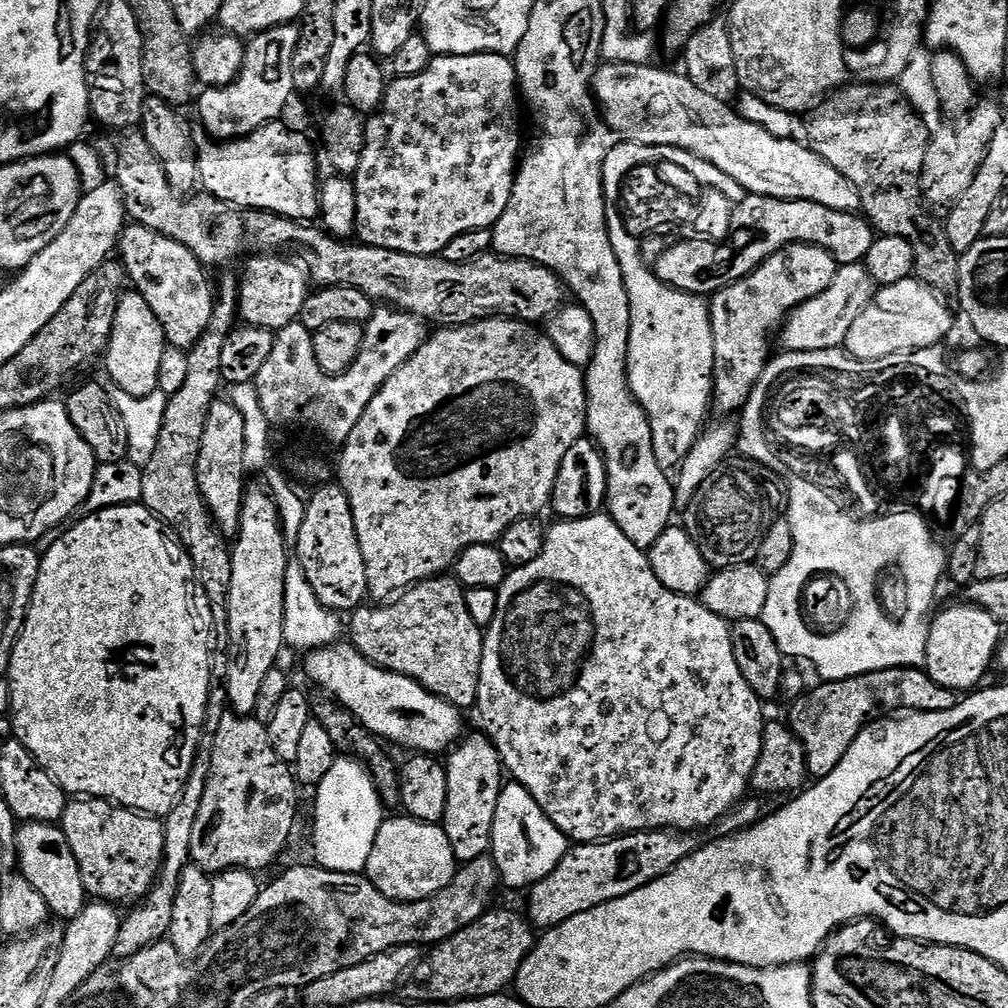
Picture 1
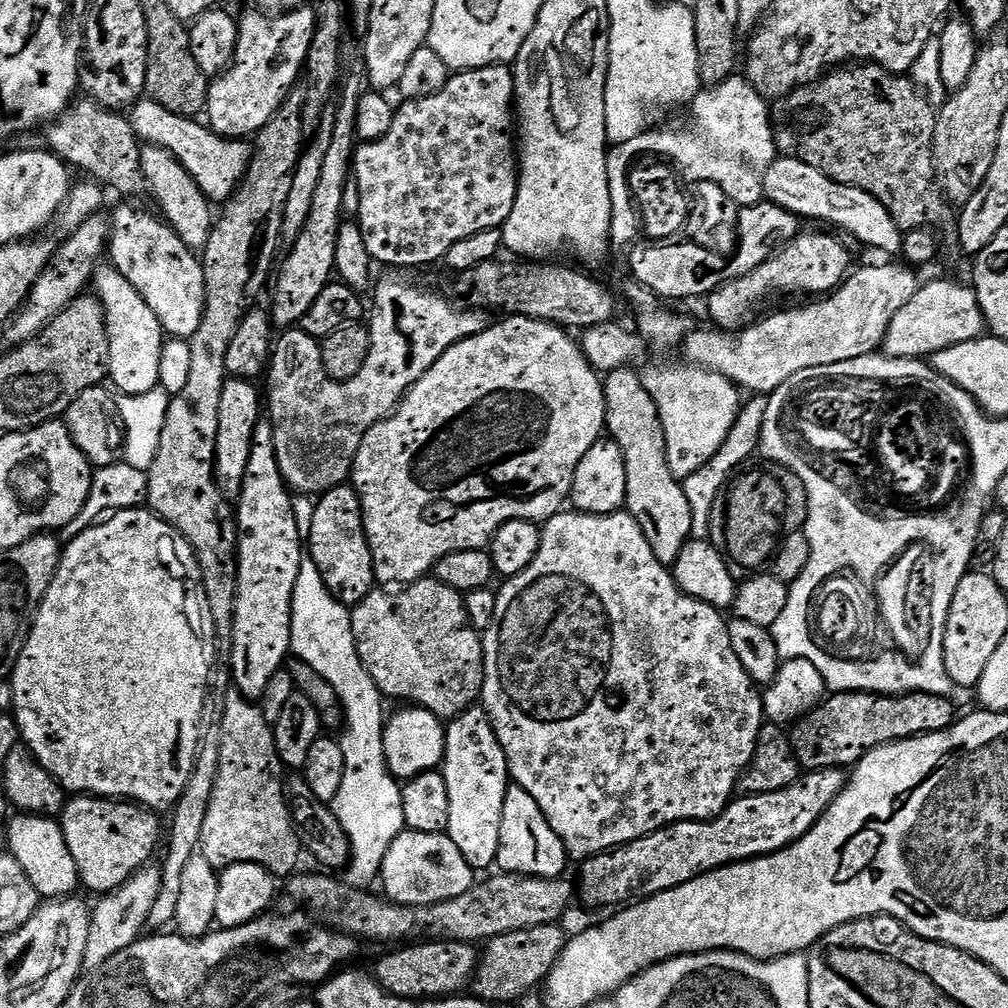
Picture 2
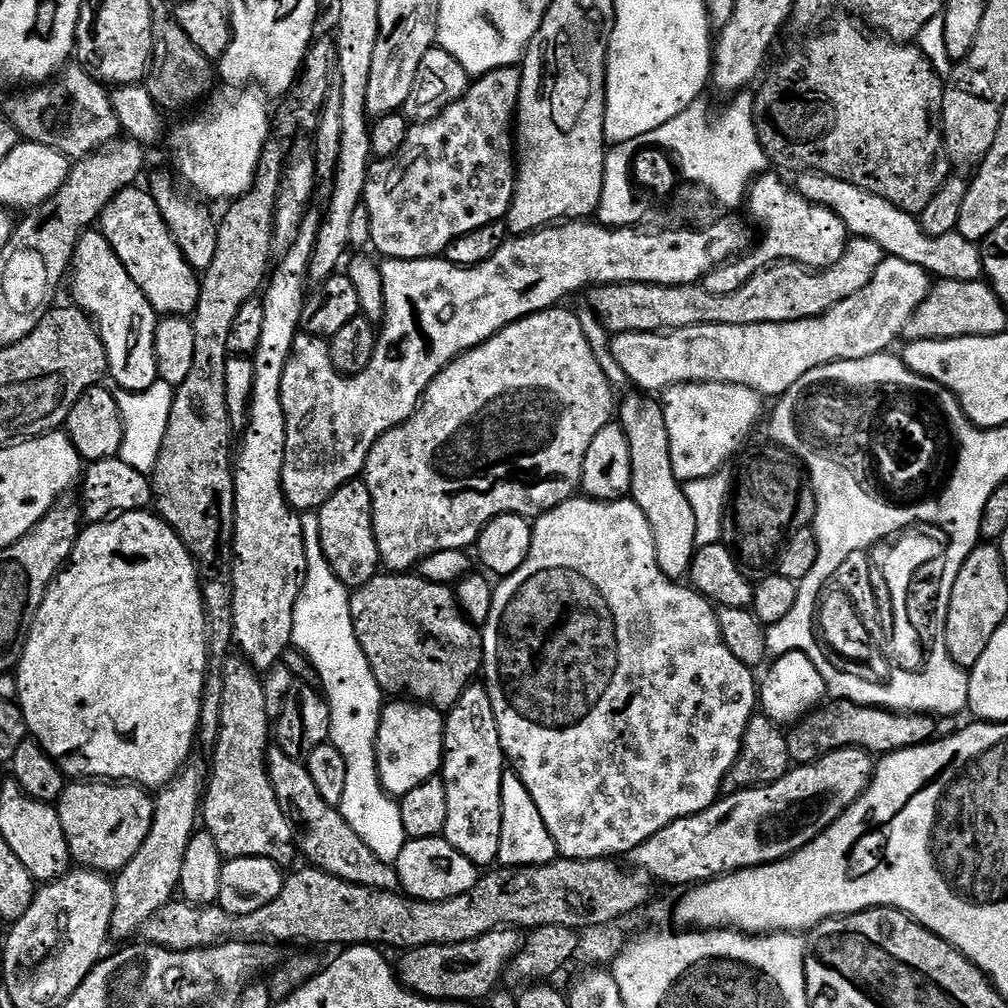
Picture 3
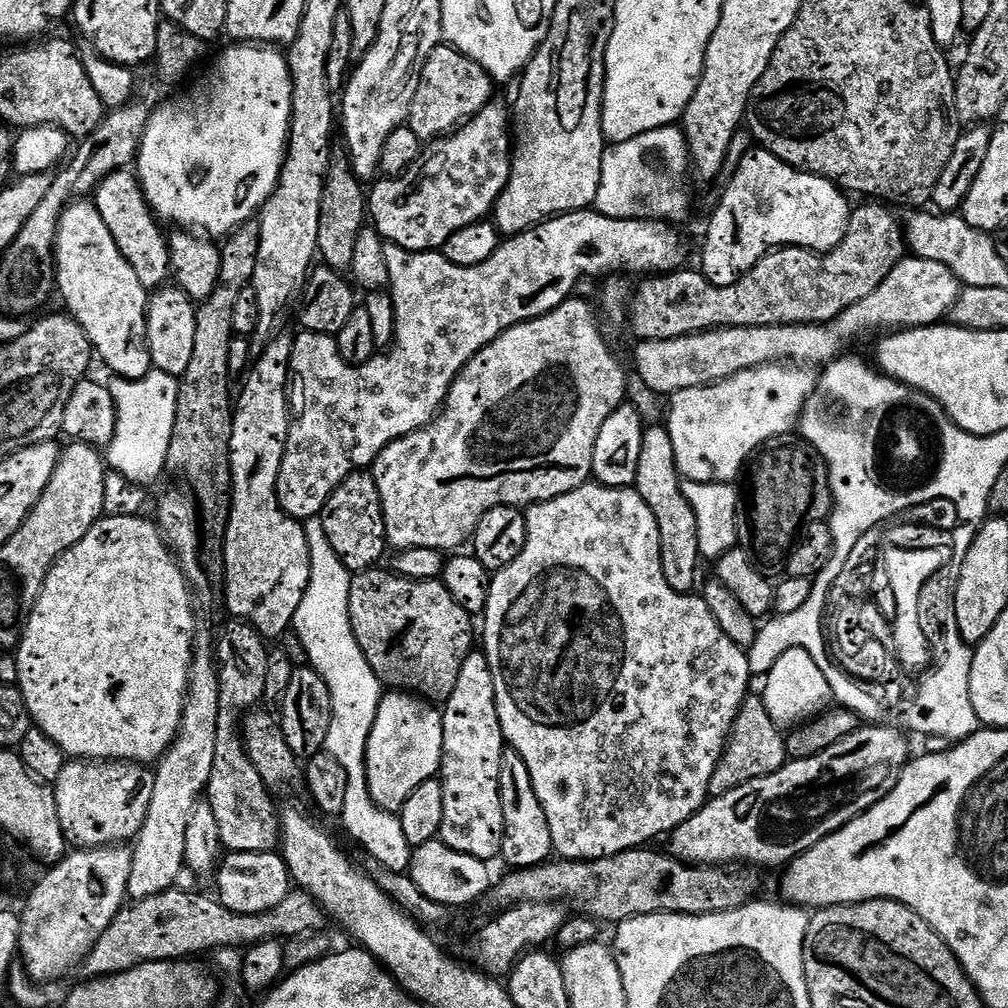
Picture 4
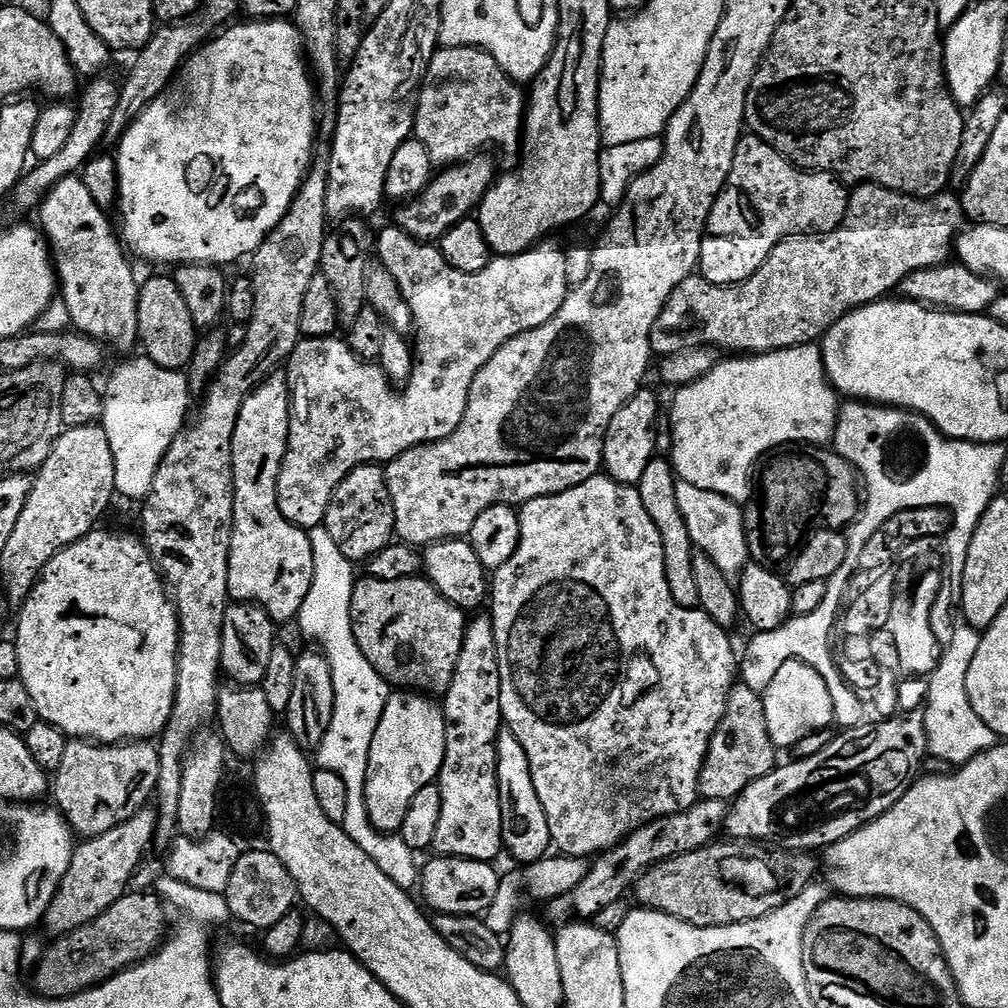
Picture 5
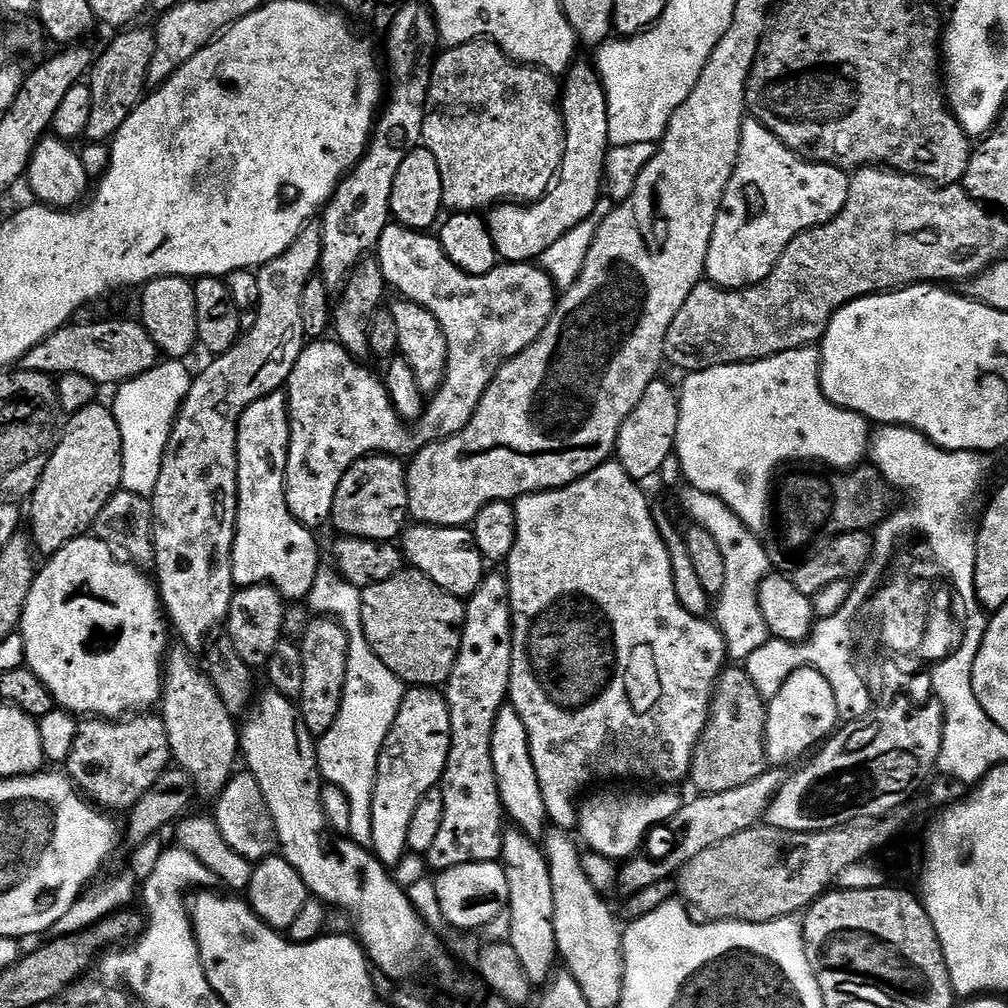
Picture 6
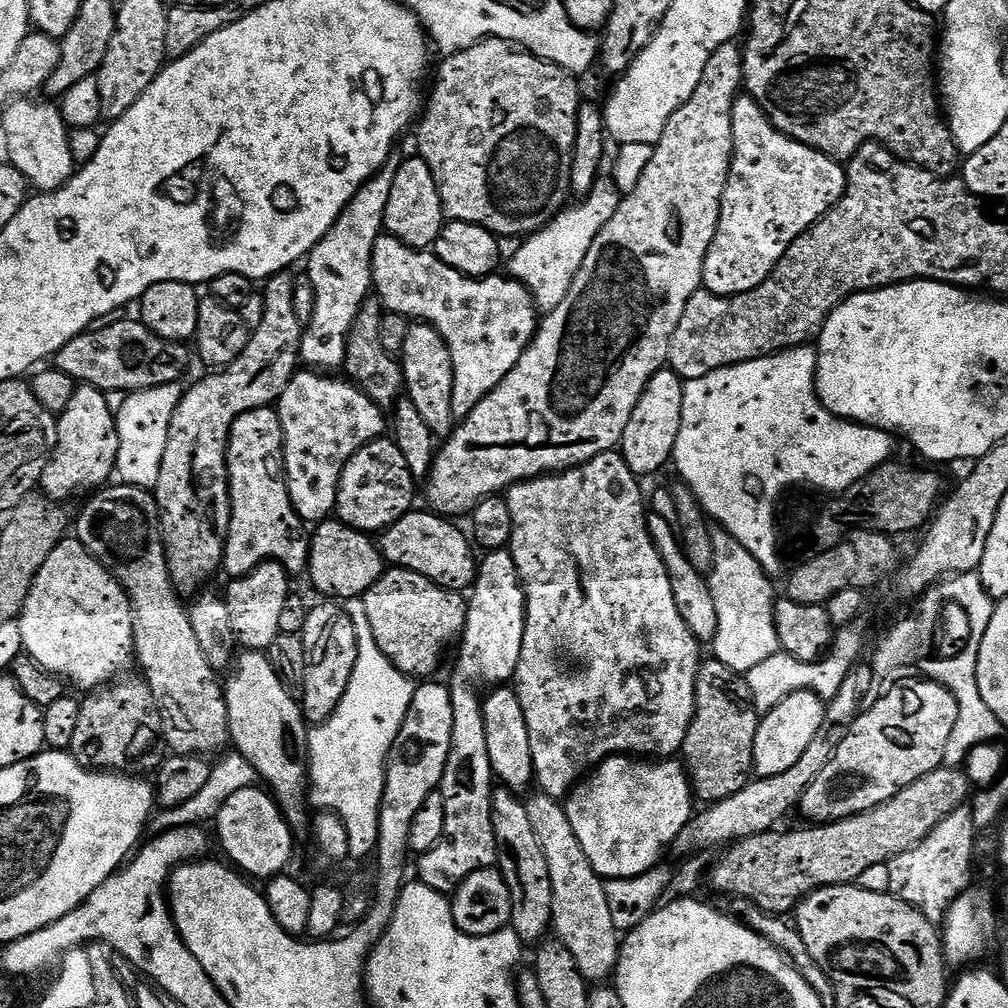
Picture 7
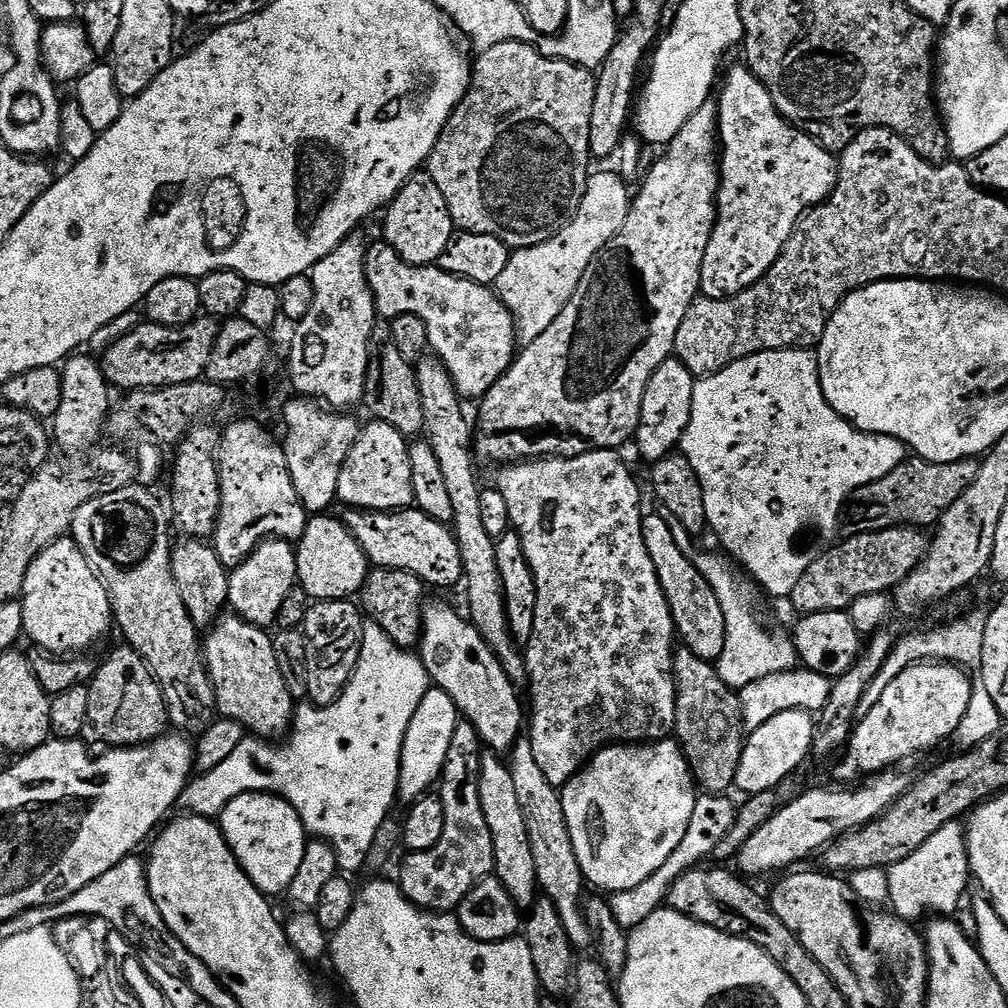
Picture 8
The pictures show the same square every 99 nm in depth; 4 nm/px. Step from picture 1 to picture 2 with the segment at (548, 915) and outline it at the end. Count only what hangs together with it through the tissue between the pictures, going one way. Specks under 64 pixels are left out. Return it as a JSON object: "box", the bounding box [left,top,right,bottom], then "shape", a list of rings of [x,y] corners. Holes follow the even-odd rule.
{"box":[578,768,846,906],"shape":[[[821,768],[812,770],[807,773],[805,780],[800,780],[797,784],[792,784],[789,788],[780,788],[777,792],[760,792],[757,796],[744,796],[733,799],[728,807],[720,813],[719,816],[710,820],[682,820],[679,824],[669,824],[667,828],[660,829],[659,832],[651,832],[648,836],[643,836],[637,840],[632,840],[629,844],[622,844],[618,848],[613,848],[611,852],[599,852],[596,856],[587,857],[583,861],[584,864],[580,868],[580,884],[578,880],[578,888],[584,891],[584,896],[592,904],[616,904],[615,906],[623,905],[625,902],[631,901],[632,896],[641,888],[644,894],[655,894],[657,892],[665,892],[668,888],[677,888],[680,884],[684,884],[687,880],[691,880],[694,876],[699,876],[701,872],[710,872],[713,868],[719,868],[725,864],[733,864],[737,860],[747,860],[754,856],[764,856],[770,852],[776,852],[779,848],[785,848],[793,841],[800,839],[816,824],[820,819],[821,813],[832,804],[832,799],[838,795],[846,783],[846,776],[841,769],[838,768]]]}

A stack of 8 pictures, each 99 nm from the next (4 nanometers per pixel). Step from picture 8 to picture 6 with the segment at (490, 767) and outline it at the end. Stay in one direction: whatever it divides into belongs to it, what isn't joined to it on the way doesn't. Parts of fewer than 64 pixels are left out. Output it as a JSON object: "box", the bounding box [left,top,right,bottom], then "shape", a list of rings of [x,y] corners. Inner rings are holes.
{"box":[499,826,558,986],"shape":[[[508,826],[504,829],[499,863],[504,865],[506,886],[508,887],[506,919],[509,938],[506,942],[510,946],[514,946],[514,954],[518,956],[518,962],[521,963],[522,970],[526,972],[526,978],[534,986],[543,986],[551,980],[552,973],[558,964],[558,942],[554,934],[554,886],[550,882],[548,860],[544,857],[543,847],[533,837],[526,835],[515,826]]]}

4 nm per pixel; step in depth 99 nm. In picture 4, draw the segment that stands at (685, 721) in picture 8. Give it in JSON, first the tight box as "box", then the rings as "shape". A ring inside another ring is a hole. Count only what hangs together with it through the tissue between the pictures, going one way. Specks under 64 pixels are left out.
{"box":[709,695,788,797],"shape":[[[763,695],[745,696],[740,713],[736,715],[732,732],[728,735],[728,745],[724,748],[714,770],[714,778],[710,778],[709,797],[725,796],[730,794],[730,790],[738,790],[738,786],[746,786],[746,782],[766,778],[783,768],[788,760],[785,739],[785,733],[780,725],[774,722],[774,718],[770,718],[770,710],[766,710]]]}

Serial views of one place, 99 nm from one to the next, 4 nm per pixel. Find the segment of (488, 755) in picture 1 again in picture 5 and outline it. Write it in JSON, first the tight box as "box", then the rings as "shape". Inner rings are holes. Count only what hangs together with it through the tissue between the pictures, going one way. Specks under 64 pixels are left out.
{"box":[432,615,504,861],"shape":[[[491,615],[476,616],[467,621],[462,642],[462,654],[458,654],[458,666],[454,670],[454,678],[450,682],[448,691],[442,697],[442,707],[445,718],[445,758],[441,764],[438,777],[440,793],[442,794],[442,818],[438,818],[438,831],[434,833],[432,848],[436,856],[452,856],[455,860],[483,860],[495,861],[496,855],[501,855],[504,839],[502,838],[502,802],[498,794],[498,774],[496,773],[496,743],[502,731],[502,717],[500,714],[500,695],[502,682],[500,681],[500,667],[498,666],[498,642],[494,640],[494,626]]]}

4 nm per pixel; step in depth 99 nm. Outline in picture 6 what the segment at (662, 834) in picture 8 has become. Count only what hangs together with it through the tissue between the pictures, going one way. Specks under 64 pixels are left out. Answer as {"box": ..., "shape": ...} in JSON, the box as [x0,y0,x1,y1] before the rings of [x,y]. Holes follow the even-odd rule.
{"box":[578,790,682,862],"shape":[[[656,790],[653,796],[619,796],[608,792],[605,796],[592,796],[578,808],[579,839],[589,844],[593,853],[605,856],[613,862],[627,862],[641,851],[644,839],[651,828],[667,825],[680,813],[682,800],[672,790]],[[640,848],[640,849],[639,849]]]}

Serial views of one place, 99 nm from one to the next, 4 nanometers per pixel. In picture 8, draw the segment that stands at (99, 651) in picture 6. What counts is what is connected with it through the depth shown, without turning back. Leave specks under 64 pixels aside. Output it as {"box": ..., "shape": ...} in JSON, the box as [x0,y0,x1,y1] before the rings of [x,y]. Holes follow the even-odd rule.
{"box":[22,538,114,654],"shape":[[[72,538],[53,542],[30,566],[22,593],[24,630],[35,647],[57,654],[80,654],[96,644],[114,624],[112,599],[104,581],[89,565],[83,550]]]}

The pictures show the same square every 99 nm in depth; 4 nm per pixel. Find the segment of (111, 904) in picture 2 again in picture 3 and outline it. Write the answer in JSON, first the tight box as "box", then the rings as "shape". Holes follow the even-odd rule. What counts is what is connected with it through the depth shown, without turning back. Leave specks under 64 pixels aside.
{"box":[110,766,206,941],"shape":[[[185,766],[170,783],[155,793],[156,809],[146,842],[140,852],[115,877],[114,908],[110,932],[113,937],[127,941],[141,931],[150,917],[164,904],[171,904],[180,887],[182,858],[193,832],[198,828],[198,817],[202,812],[202,793],[206,788],[205,773]]]}

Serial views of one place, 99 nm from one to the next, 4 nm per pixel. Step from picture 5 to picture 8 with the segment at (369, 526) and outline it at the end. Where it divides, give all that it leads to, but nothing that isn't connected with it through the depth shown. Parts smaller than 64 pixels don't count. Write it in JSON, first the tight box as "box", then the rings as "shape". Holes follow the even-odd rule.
{"box":[336,419,413,512],"shape":[[[373,419],[363,425],[360,437],[348,451],[342,474],[338,474],[336,499],[352,510],[395,512],[413,503],[409,441],[394,426]]]}

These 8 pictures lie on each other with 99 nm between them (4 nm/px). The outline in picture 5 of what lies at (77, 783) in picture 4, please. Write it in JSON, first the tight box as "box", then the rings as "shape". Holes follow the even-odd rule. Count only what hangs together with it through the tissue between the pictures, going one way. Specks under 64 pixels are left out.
{"box":[50,739,160,838],"shape":[[[69,739],[62,766],[54,773],[50,796],[55,807],[72,825],[77,837],[91,838],[122,826],[155,797],[160,773],[160,750],[152,742],[98,744]]]}

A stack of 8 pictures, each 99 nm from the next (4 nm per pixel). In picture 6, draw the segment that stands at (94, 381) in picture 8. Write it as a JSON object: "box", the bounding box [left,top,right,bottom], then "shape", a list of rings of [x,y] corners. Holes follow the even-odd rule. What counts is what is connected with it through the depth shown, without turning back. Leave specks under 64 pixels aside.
{"box":[26,402,123,558],"shape":[[[97,402],[95,404],[91,404],[90,406],[86,406],[82,410],[78,410],[74,415],[67,417],[66,423],[68,425],[63,425],[62,431],[59,433],[56,446],[52,450],[51,456],[48,457],[48,461],[46,462],[46,466],[42,470],[42,474],[40,475],[40,481],[38,482],[38,486],[32,491],[32,495],[30,497],[30,503],[32,503],[32,509],[29,512],[26,512],[26,516],[32,519],[32,532],[30,531],[30,539],[34,545],[35,551],[37,553],[40,552],[44,555],[44,558],[50,558],[53,556],[55,552],[58,550],[62,550],[62,546],[66,546],[70,541],[78,539],[80,536],[85,535],[93,527],[95,519],[98,518],[98,514],[102,510],[102,506],[106,506],[106,502],[110,502],[110,498],[115,492],[121,491],[121,482],[122,482],[122,468],[123,468],[123,454],[120,452],[121,450],[121,438],[119,434],[119,428],[117,422],[115,422],[115,416],[113,413],[113,409],[111,407],[106,406],[103,408],[103,403]]]}

